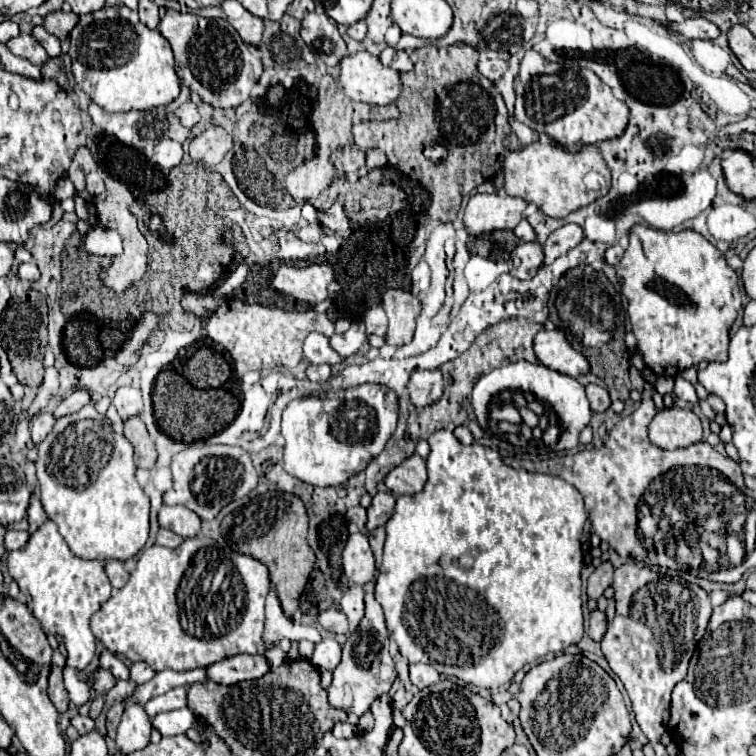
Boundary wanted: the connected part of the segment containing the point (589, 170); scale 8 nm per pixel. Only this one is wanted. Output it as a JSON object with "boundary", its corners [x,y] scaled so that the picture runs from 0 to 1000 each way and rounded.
{"boundary":[[[709,187],[709,189],[698,192],[688,200],[672,202],[669,210],[664,213],[664,226],[667,226],[667,253],[675,261],[688,261],[696,269],[712,271],[712,276],[725,287],[749,287],[751,282],[780,271],[791,261],[799,261],[807,250],[807,229],[804,229],[802,216],[796,213],[796,205],[791,202],[788,192],[775,192],[770,200],[754,202],[738,189],[725,189],[725,187],[714,189],[714,187]]]}

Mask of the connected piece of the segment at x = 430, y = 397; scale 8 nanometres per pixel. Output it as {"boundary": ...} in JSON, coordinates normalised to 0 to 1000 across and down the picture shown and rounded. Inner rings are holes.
{"boundary":[[[548,491],[540,504],[542,530],[550,541],[577,533],[585,525],[585,493],[574,491]]]}

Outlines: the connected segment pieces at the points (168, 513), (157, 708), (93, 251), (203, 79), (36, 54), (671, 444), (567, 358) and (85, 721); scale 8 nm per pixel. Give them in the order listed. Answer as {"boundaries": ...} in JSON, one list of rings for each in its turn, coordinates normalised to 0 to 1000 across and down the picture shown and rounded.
{"boundaries":[[[[214,668],[209,689],[212,697],[220,697],[241,710],[265,710],[265,684],[243,668]]],[[[230,909],[225,914],[220,914],[217,919],[209,919],[204,925],[198,925],[190,938],[198,948],[214,943],[214,940],[228,940],[228,938],[241,938],[246,935],[246,909]]],[[[122,300],[111,316],[111,332],[119,337],[153,340],[161,335],[161,316],[153,306],[138,300]]],[[[222,15],[212,25],[209,41],[228,60],[238,107],[270,136],[286,144],[304,144],[331,128],[333,115],[347,99],[347,83],[299,25],[270,25],[257,17]]],[[[24,46],[19,52],[13,52],[8,57],[8,62],[24,73],[24,75],[32,75],[37,78],[42,86],[50,86],[56,89],[61,81],[63,81],[63,73],[61,67],[56,65],[56,60],[50,60],[50,54],[42,49],[42,46]]],[[[886,538],[868,546],[857,578],[873,594],[899,594],[929,581],[929,562],[915,541]]],[[[738,435],[712,438],[712,443],[706,446],[706,464],[717,483],[738,493],[765,499],[780,491],[778,475],[770,467],[759,464],[757,456],[749,451],[746,440]]],[[[101,946],[98,951],[93,951],[93,956],[103,964],[106,972],[114,972],[114,970],[119,970],[119,967],[127,964],[127,962],[124,962],[124,954],[122,954],[119,948],[108,948],[108,946]]]]}

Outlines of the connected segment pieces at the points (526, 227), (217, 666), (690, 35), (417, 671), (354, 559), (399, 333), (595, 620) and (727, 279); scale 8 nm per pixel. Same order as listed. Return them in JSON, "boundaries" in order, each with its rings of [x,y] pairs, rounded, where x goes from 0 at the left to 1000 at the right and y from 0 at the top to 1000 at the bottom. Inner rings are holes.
{"boundaries":[[[[690,290],[690,292],[685,295],[685,300],[680,303],[680,308],[683,308],[683,313],[685,313],[688,319],[704,319],[704,316],[706,316],[706,303],[701,303],[701,295],[698,295],[696,290]]],[[[310,866],[272,882],[272,896],[291,906],[310,906],[317,901],[341,898],[354,890],[354,874],[336,866]]],[[[931,22],[907,25],[902,30],[886,30],[886,38],[907,52],[947,52],[952,46],[952,38]]],[[[545,877],[542,880],[542,898],[545,903],[553,909],[553,911],[561,911],[571,903],[579,903],[582,901],[582,890],[571,882],[571,880],[563,880],[563,877]]],[[[466,705],[460,710],[452,729],[452,750],[455,750],[458,763],[474,774],[481,774],[484,769],[495,763],[497,747],[495,747],[492,724],[484,708]]],[[[513,382],[505,390],[505,406],[513,419],[513,438],[508,446],[511,454],[519,459],[542,454],[542,446],[548,443],[548,425],[553,419],[556,398],[542,385]]],[[[791,806],[783,808],[783,811],[780,811],[780,832],[778,832],[780,845],[786,845],[786,848],[796,848],[799,837],[802,837],[802,827],[804,827],[802,813],[799,813],[796,808],[791,808]]],[[[839,298],[833,306],[833,324],[817,348],[817,372],[831,396],[831,419],[836,440],[844,451],[844,464],[852,480],[868,496],[897,496],[905,488],[929,478],[960,478],[963,438],[981,406],[976,364],[963,353],[958,335],[950,332],[926,308],[907,306],[870,306],[854,298]]]]}

